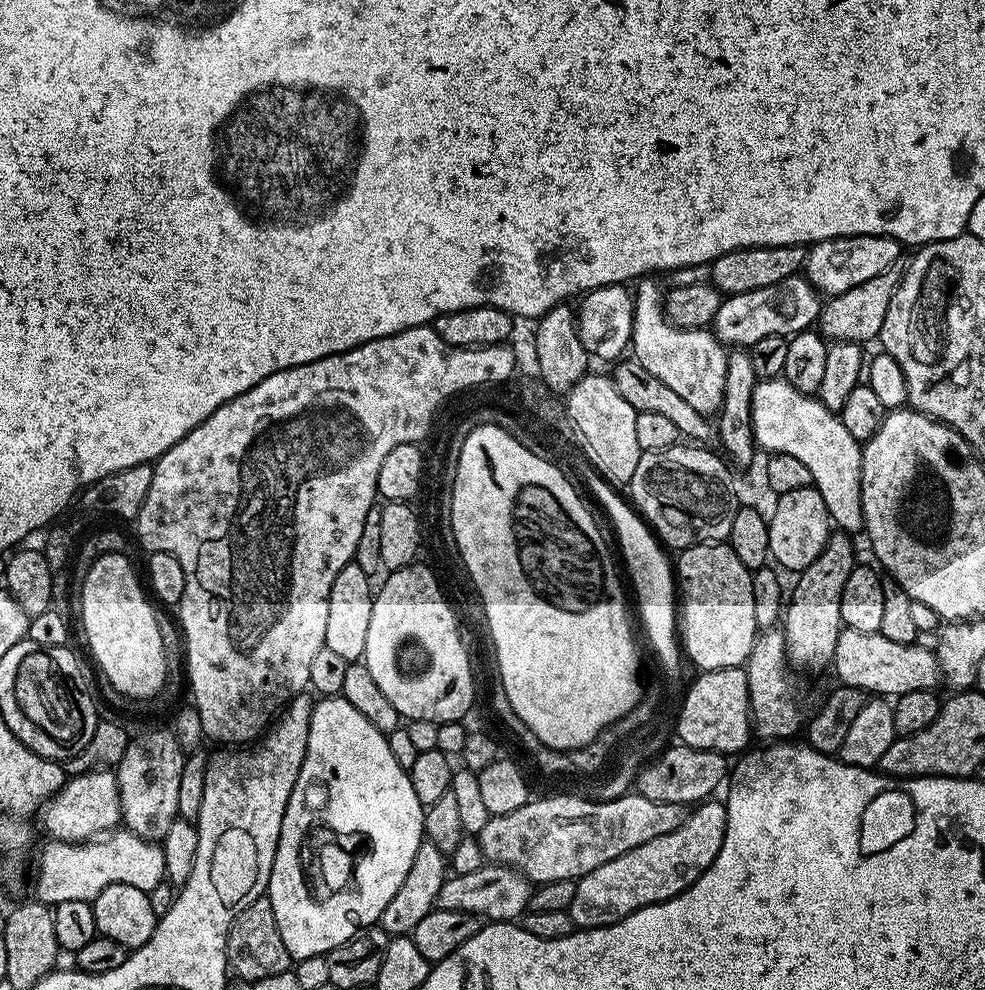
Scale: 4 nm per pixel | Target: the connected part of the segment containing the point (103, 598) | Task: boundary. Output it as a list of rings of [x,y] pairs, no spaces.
[[[124,552],[107,553],[90,566],[81,590],[78,620],[84,623],[88,648],[97,666],[104,671],[103,679],[111,682],[122,694],[134,700],[147,701],[148,696],[155,697],[161,691],[170,669],[155,621],[157,609],[152,606],[153,601],[146,595],[141,577],[140,580],[136,577],[126,557]]]

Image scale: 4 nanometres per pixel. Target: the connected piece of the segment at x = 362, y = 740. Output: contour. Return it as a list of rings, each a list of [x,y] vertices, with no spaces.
[[[325,696],[317,699],[310,714],[310,734],[306,742],[306,758],[302,762],[302,770],[298,774],[298,782],[294,782],[294,790],[288,799],[286,814],[282,818],[280,837],[276,843],[276,853],[272,863],[272,873],[268,879],[266,897],[273,906],[274,918],[277,919],[278,933],[293,961],[311,956],[322,956],[356,936],[363,928],[373,927],[379,921],[382,910],[386,910],[386,902],[398,894],[398,886],[406,878],[406,873],[414,862],[414,854],[418,854],[418,846],[425,839],[424,814],[425,805],[418,802],[418,794],[414,794],[414,786],[408,777],[408,769],[398,766],[394,754],[390,754],[388,737],[380,732],[365,718],[359,710],[354,710],[344,697]]]

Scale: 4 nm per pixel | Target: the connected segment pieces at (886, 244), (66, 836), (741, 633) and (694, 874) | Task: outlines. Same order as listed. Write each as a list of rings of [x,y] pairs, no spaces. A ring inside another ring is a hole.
[[[839,236],[811,245],[802,272],[817,292],[831,298],[850,290],[850,286],[878,278],[882,270],[901,259],[900,252],[902,246],[890,236]]]
[[[93,770],[65,779],[60,789],[40,809],[38,820],[44,823],[52,840],[64,840],[68,844],[82,844],[85,840],[111,833],[122,820],[115,771]]]
[[[709,542],[706,544],[694,544],[690,548],[685,548],[679,553],[680,561],[675,561],[674,576],[678,581],[678,592],[684,595],[684,604],[682,600],[682,611],[678,616],[678,632],[682,637],[682,652],[685,657],[688,656],[697,664],[697,669],[713,672],[719,668],[739,668],[747,665],[748,655],[754,646],[758,629],[756,626],[756,619],[754,618],[754,590],[752,589],[752,572],[746,566],[742,566],[742,562],[738,562],[738,554],[734,554],[734,550],[728,547],[724,542]]]
[[[709,798],[693,807],[686,822],[670,834],[650,838],[626,854],[590,870],[576,881],[574,902],[567,912],[577,929],[610,926],[651,904],[681,896],[718,858],[728,829],[728,805],[723,799]]]

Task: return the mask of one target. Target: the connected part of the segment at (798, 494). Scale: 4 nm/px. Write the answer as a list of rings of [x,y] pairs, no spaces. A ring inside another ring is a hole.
[[[815,486],[802,490],[790,490],[779,493],[776,509],[770,512],[768,529],[770,530],[770,556],[781,569],[789,568],[792,574],[798,574],[826,546],[830,535],[830,521],[826,502],[822,502],[822,494]]]

